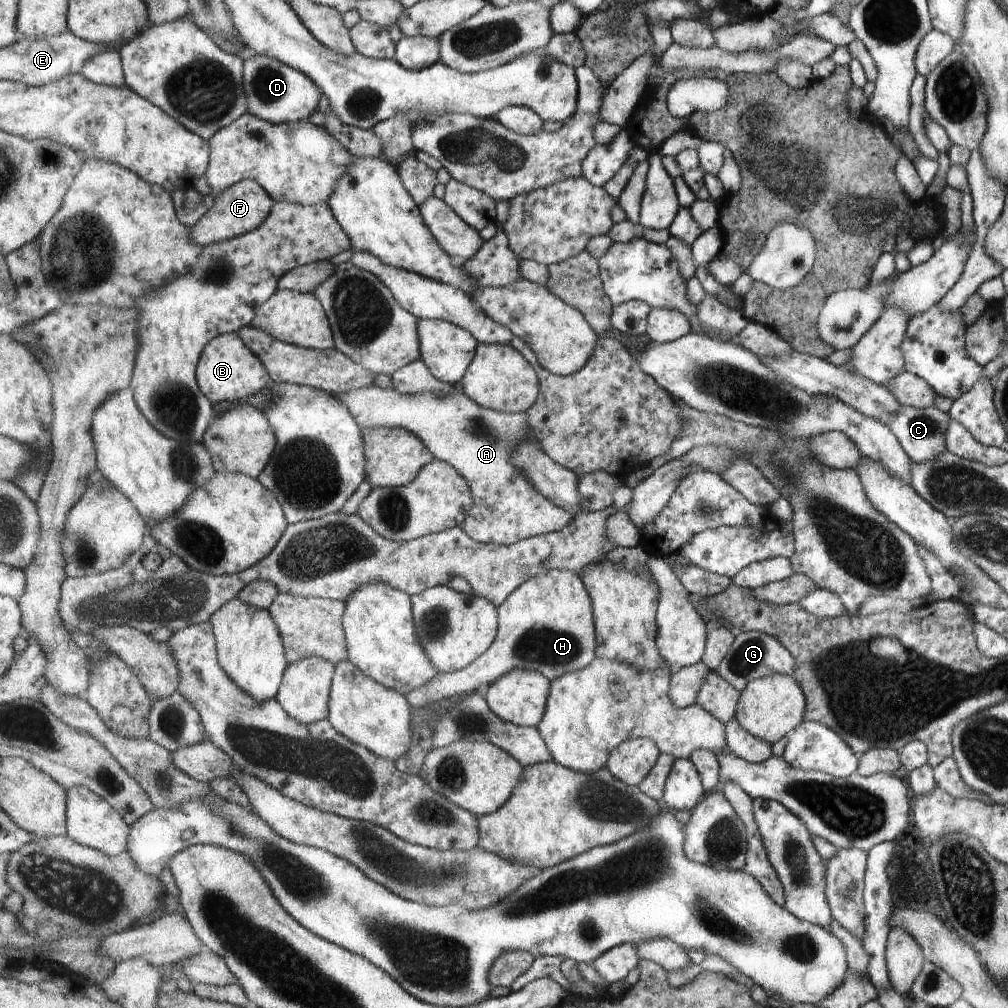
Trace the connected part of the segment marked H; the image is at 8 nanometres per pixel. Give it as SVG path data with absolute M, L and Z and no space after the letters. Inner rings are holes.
M551 569L524 582L498 606L499 630L487 652L466 669L438 674L433 681L406 694L415 709L463 693L475 693L517 669L539 671L549 680L584 669L597 656L594 610L582 576L572 570Z

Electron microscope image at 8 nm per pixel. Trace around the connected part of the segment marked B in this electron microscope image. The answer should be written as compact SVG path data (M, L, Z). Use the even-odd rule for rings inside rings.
M238 331L222 334L205 347L198 362L197 378L203 394L215 405L245 401L273 382L263 361L243 342Z

